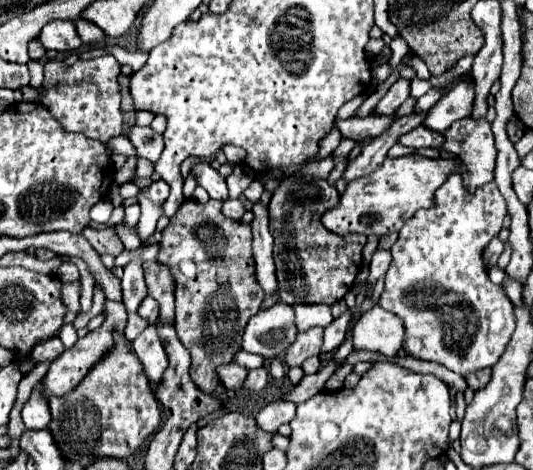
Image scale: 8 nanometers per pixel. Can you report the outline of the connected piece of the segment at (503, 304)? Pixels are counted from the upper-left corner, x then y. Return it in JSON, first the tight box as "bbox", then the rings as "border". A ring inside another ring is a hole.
{"bbox":[379,174,515,376],"border":[[[453,174],[439,188],[439,194],[435,194],[435,208],[419,210],[405,222],[399,232],[399,240],[391,248],[393,260],[385,274],[385,288],[379,306],[399,314],[405,320],[407,334],[403,340],[403,350],[409,356],[437,362],[461,376],[497,364],[515,330],[515,314],[503,286],[489,280],[481,254],[489,240],[499,234],[505,214],[505,200],[493,182],[481,186],[475,194],[469,194],[463,186],[463,178]]]}

